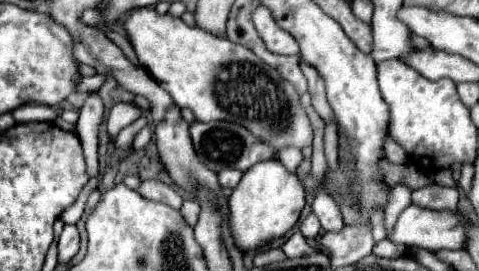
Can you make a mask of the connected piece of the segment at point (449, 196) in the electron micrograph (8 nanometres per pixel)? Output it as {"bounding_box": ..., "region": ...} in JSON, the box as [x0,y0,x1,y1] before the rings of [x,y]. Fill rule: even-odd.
{"bounding_box":[411,184,459,210],"region":[[[439,184],[419,188],[411,194],[411,204],[417,204],[419,208],[429,208],[429,210],[457,210],[457,200],[459,192],[457,188],[445,188]]]}

